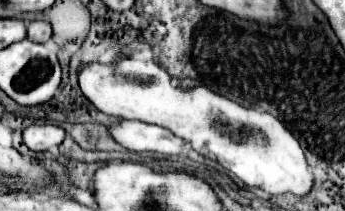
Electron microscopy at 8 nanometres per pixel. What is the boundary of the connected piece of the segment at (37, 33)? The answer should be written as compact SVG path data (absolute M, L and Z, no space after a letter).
M41 20L29 22L29 26L27 26L27 38L31 42L39 42L39 44L49 42L51 40L51 26L49 26L49 22L41 22Z

